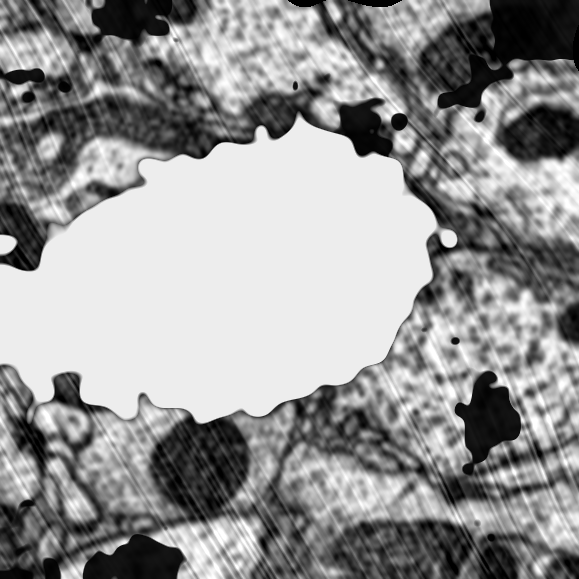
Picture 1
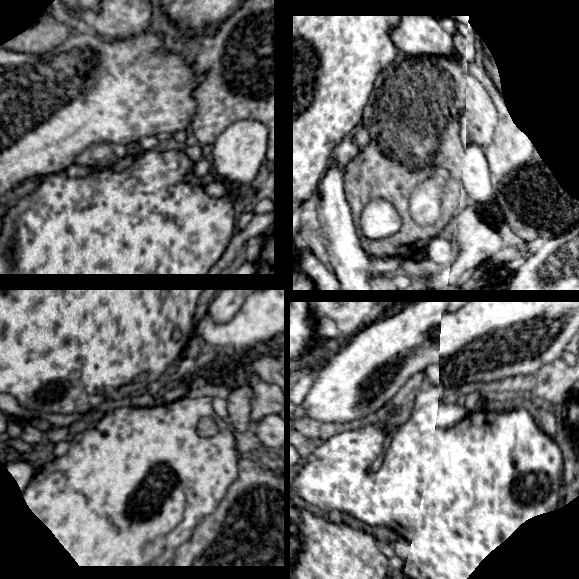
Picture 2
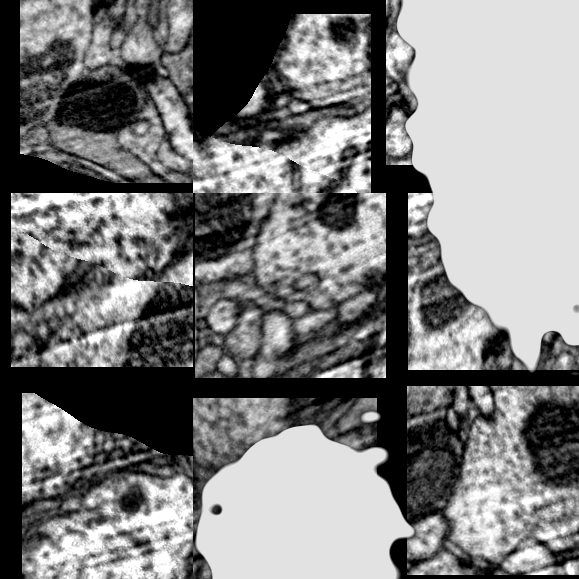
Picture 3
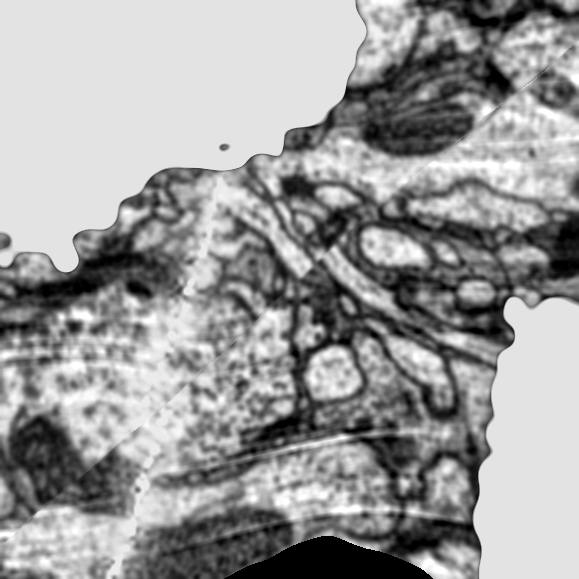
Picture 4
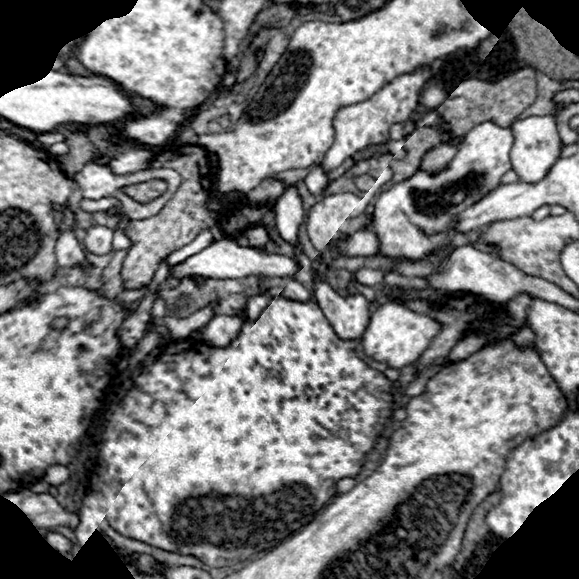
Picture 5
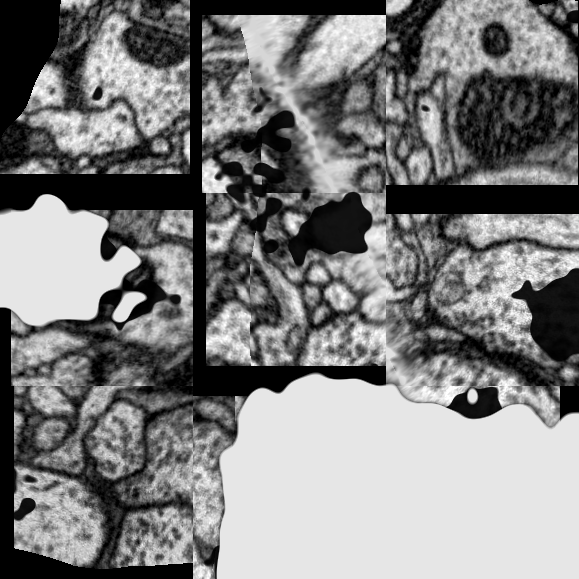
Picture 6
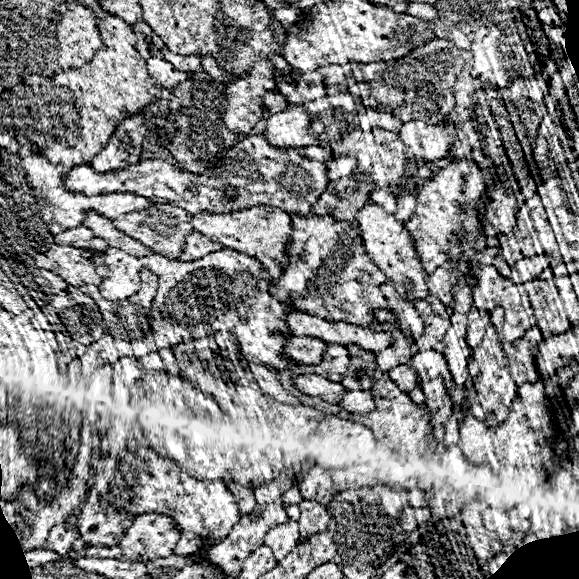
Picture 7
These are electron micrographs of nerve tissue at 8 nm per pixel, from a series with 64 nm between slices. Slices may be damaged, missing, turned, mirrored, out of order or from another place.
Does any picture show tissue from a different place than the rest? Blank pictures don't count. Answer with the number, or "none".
7

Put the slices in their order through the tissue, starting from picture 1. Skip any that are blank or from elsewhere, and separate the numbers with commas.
1, 2, 3, 4, 5, 6

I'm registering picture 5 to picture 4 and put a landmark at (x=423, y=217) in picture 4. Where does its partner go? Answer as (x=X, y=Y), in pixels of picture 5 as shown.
(x=334, y=171)

